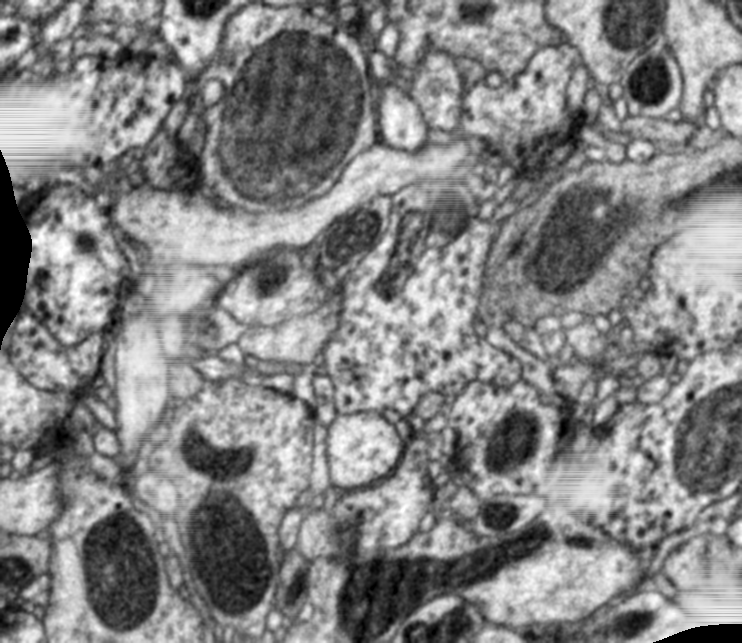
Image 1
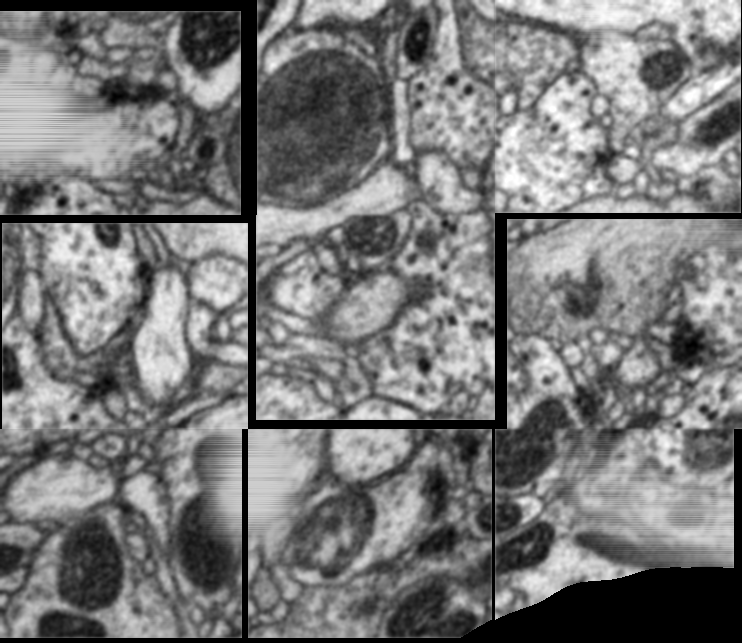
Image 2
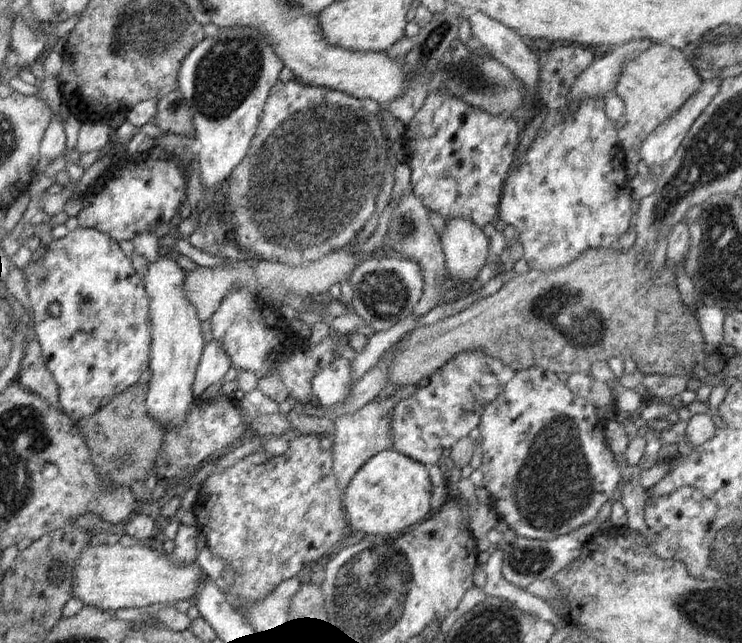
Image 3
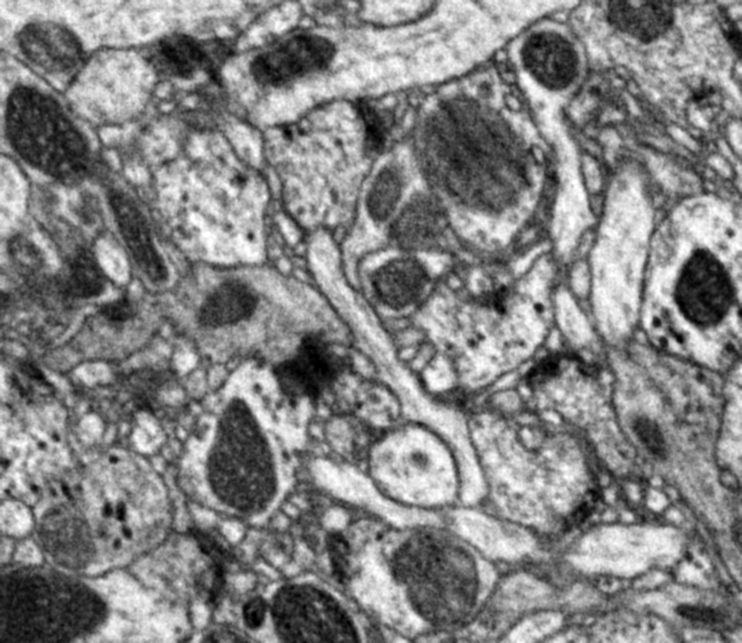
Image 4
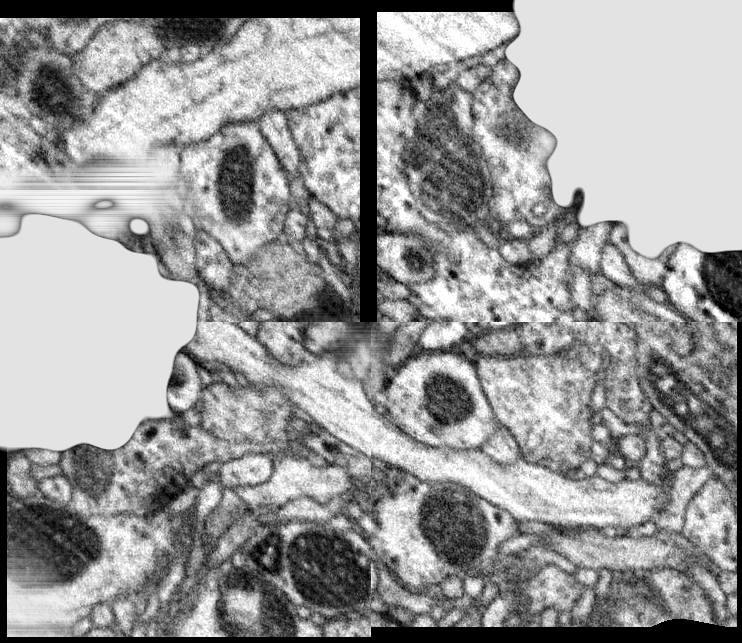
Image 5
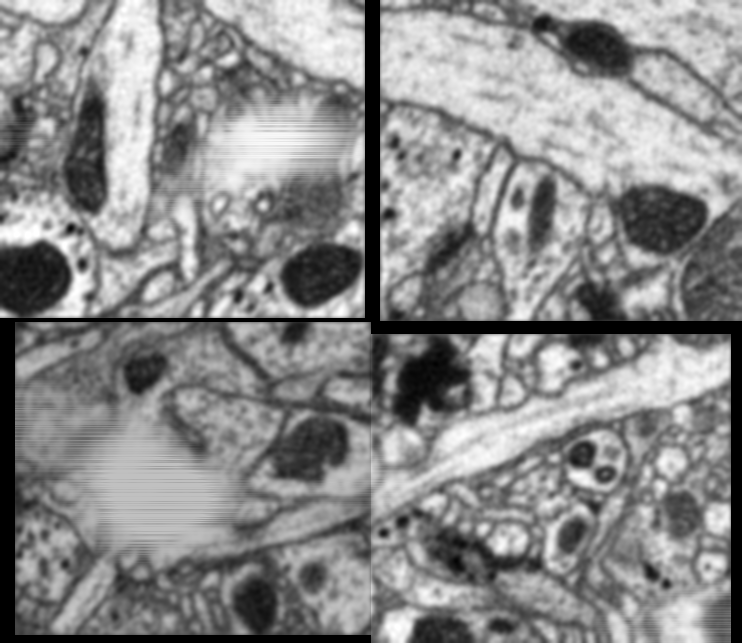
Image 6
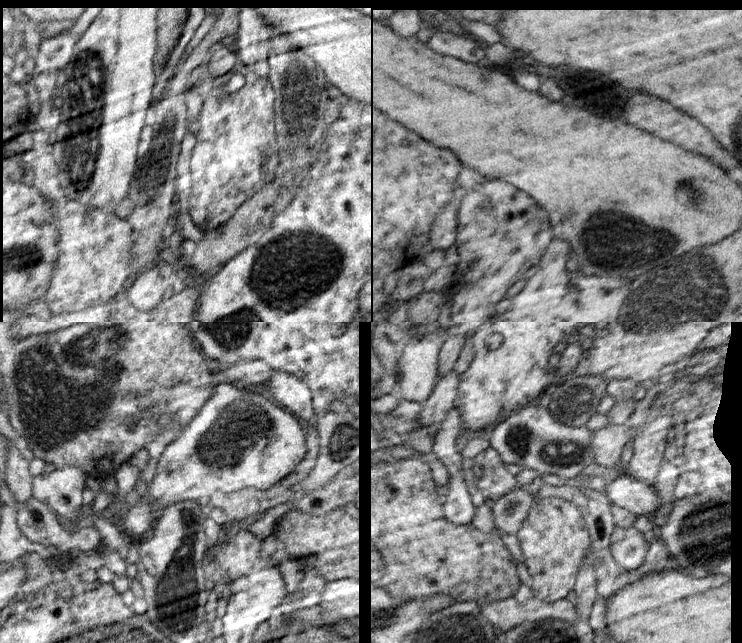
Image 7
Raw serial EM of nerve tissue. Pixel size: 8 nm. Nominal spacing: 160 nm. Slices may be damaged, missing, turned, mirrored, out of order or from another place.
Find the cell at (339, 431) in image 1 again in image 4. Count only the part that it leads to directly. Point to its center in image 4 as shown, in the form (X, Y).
(410, 465)

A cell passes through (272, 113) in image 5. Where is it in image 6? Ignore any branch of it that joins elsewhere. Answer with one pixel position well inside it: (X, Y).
(490, 187)

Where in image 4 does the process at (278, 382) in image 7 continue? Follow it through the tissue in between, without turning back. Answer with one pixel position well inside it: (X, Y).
(440, 376)

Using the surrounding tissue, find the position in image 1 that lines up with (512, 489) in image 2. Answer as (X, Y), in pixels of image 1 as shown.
(515, 484)

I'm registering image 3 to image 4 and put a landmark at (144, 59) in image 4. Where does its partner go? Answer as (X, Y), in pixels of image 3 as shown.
(637, 65)

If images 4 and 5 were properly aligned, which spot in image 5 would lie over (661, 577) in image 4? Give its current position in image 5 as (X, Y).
(674, 528)

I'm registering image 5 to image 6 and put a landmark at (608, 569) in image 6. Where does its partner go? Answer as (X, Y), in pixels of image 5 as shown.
(159, 493)

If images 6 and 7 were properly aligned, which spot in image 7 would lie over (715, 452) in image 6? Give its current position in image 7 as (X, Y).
(635, 429)

